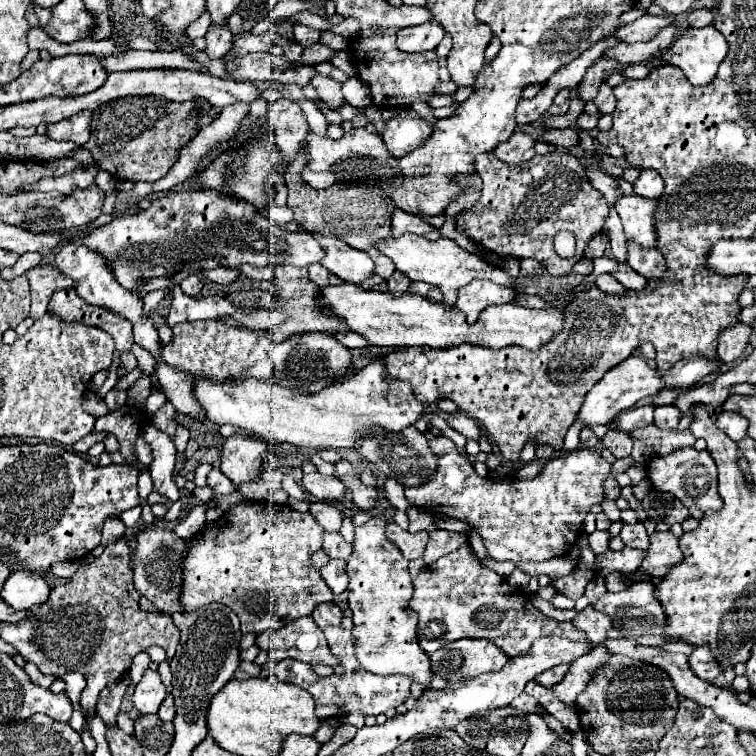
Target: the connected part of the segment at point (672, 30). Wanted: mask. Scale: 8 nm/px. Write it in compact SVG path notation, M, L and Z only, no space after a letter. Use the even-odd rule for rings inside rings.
M673 23L673 25L667 25L661 33L657 33L653 37L653 41L631 44L619 42L606 49L602 57L614 59L623 67L635 65L635 63L645 63L653 57L661 57L661 53L665 49L669 49L669 45L673 43L677 33L679 33L679 25Z

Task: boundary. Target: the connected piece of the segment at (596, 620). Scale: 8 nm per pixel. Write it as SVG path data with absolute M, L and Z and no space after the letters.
M591 605L587 609L583 609L581 613L577 613L577 617L571 621L577 629L585 631L587 639L593 645L599 645L601 641L607 639L607 631L611 629L611 617L607 617L605 613L599 613L597 609L593 609Z

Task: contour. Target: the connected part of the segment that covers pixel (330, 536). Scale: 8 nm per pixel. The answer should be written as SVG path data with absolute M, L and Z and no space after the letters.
M325 533L323 551L331 559L343 559L345 561L351 555L351 543L347 543L341 533Z

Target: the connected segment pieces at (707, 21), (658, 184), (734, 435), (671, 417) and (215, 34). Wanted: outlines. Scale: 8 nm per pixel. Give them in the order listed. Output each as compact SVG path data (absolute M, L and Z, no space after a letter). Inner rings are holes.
M695 9L689 13L685 21L687 27L707 27L713 25L713 19L715 19L715 9Z
M643 169L639 179L633 183L635 195L639 197L647 197L647 199L657 199L659 193L663 193L663 179L659 177L659 173L651 171L651 169Z
M721 411L715 425L725 431L733 441L741 441L747 435L747 425L749 421L745 417L741 417L739 413L733 411Z
M675 405L655 409L655 425L660 429L677 429L679 419L681 419L681 411Z
M223 23L223 25L211 25L205 39L207 39L207 49L205 49L207 55L211 59L221 59L231 49L233 35L231 35L227 23Z

